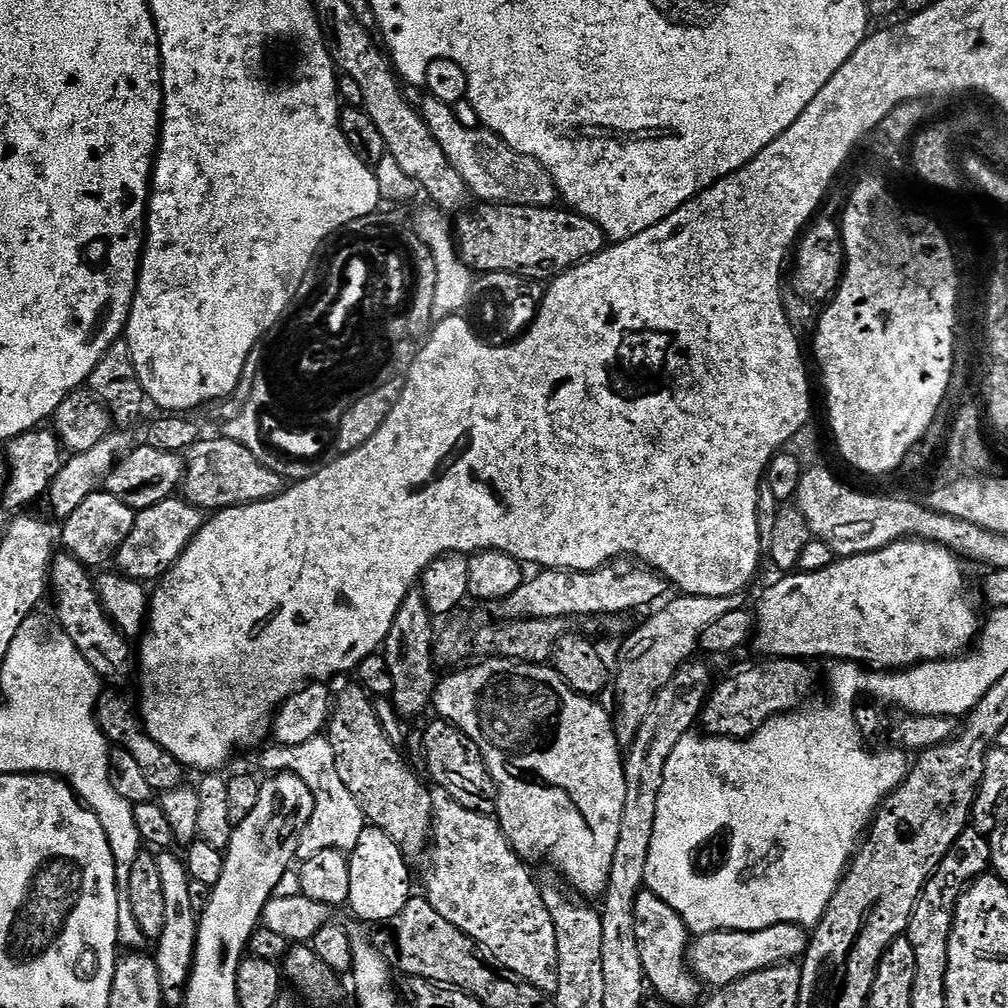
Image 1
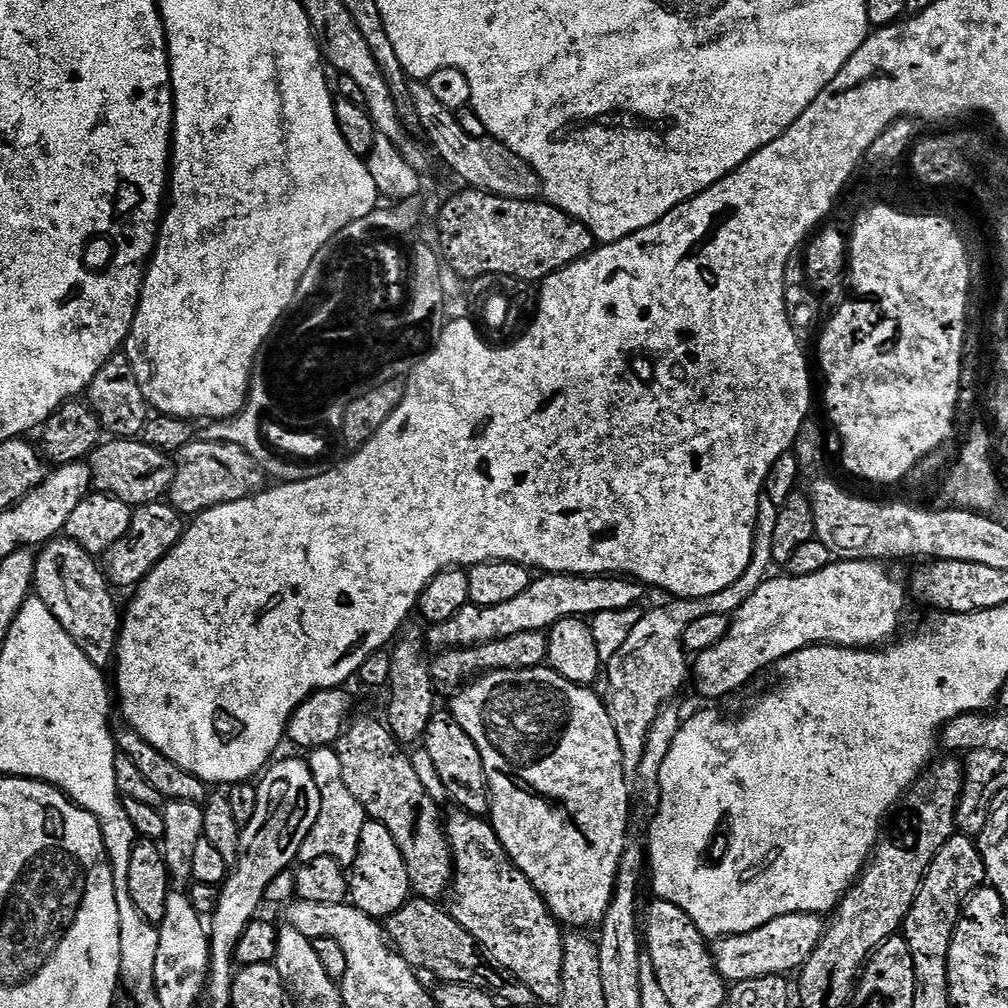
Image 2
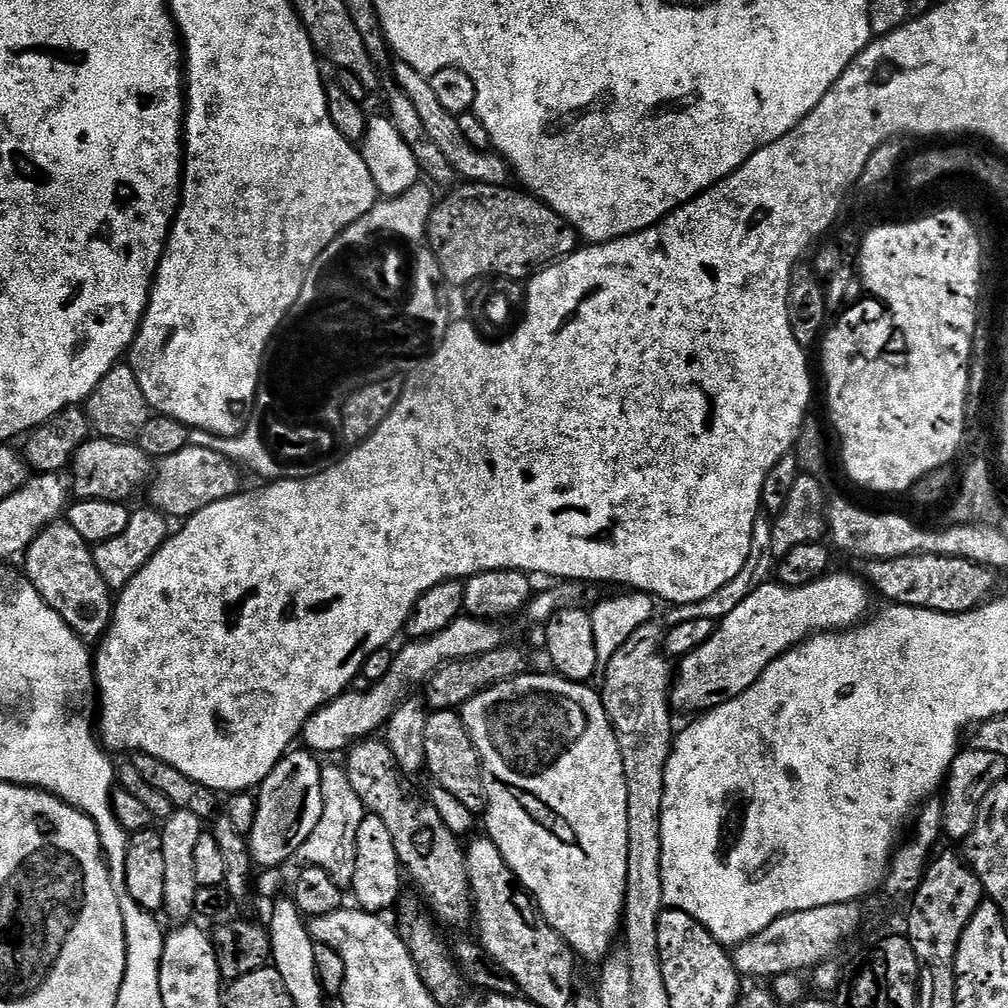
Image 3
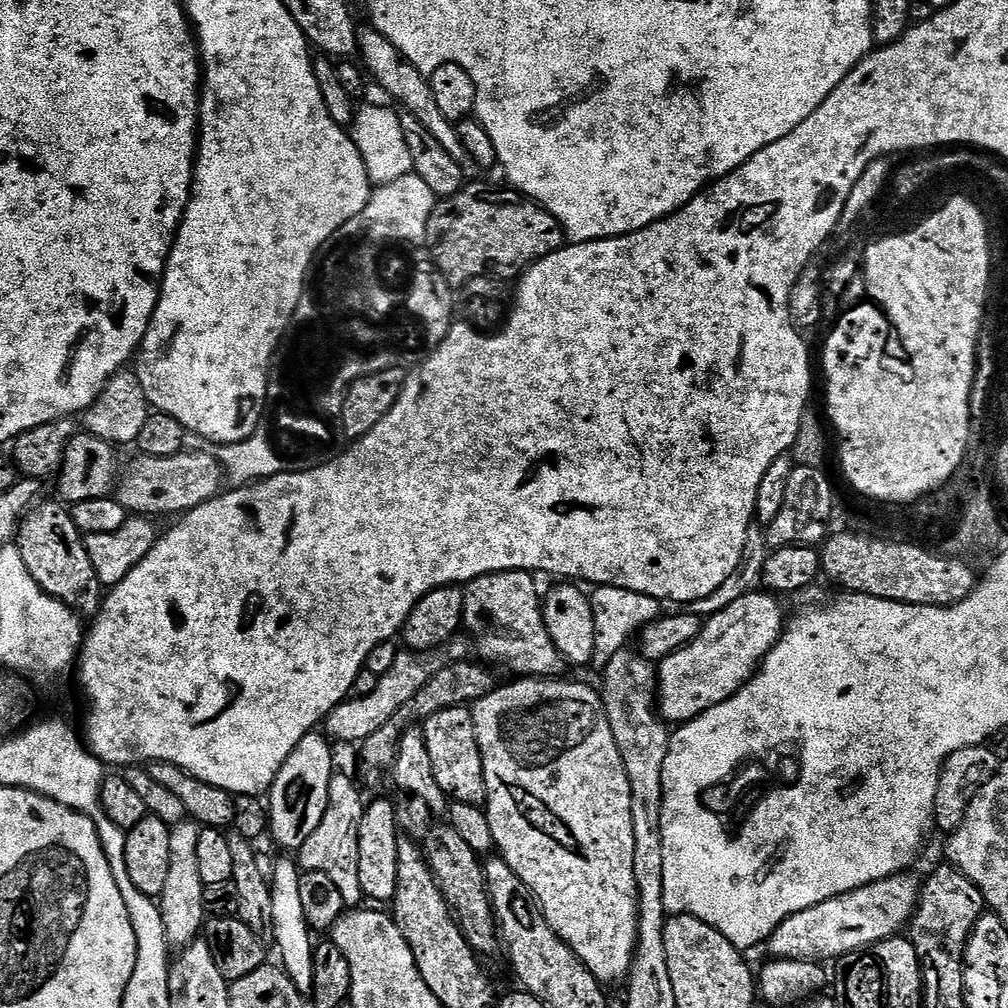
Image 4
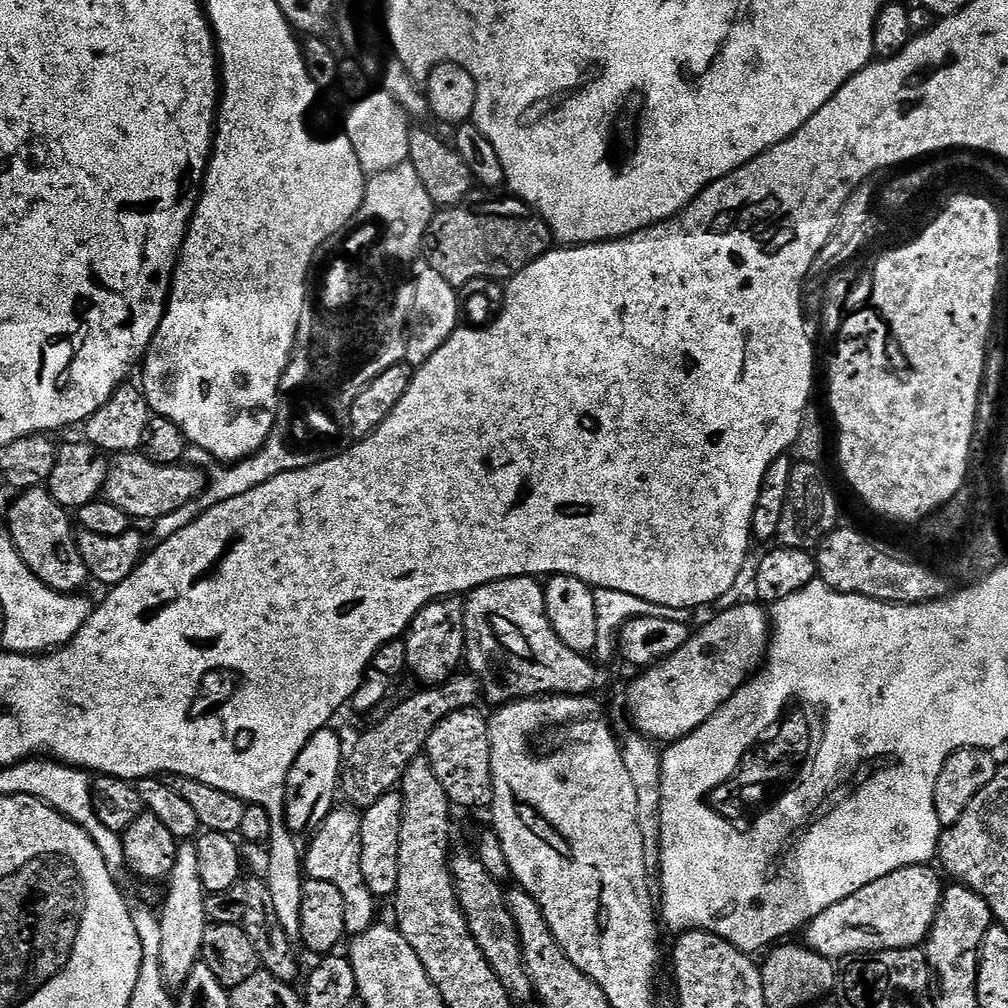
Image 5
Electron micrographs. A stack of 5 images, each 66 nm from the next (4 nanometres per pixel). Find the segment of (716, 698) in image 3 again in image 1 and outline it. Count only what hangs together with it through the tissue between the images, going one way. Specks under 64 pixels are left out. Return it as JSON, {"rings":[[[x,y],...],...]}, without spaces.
{"rings":[[[909,538],[877,552],[833,559],[826,570],[781,575],[777,584],[765,590],[760,609],[755,609],[754,645],[768,658],[825,656],[828,662],[851,660],[876,670],[899,670],[928,660],[959,657],[982,627],[971,598],[964,593],[963,566],[961,557],[949,548]]]}

